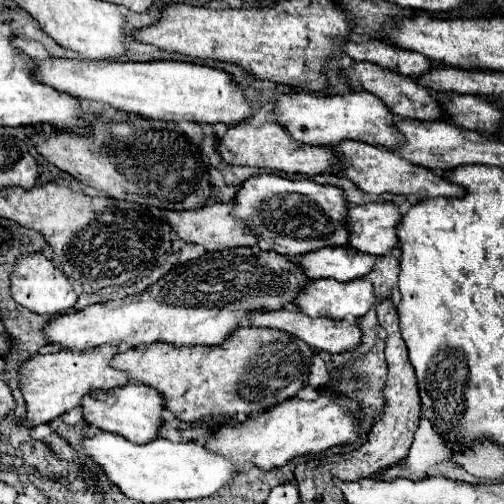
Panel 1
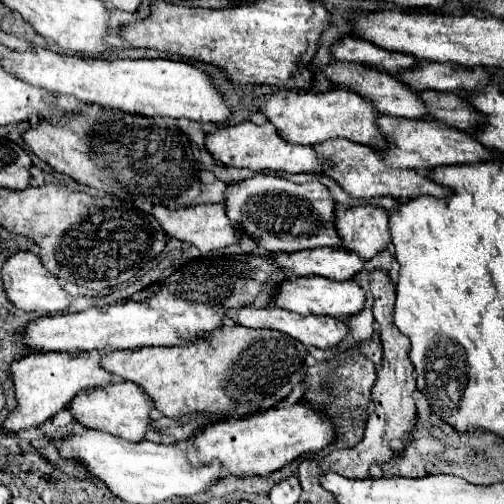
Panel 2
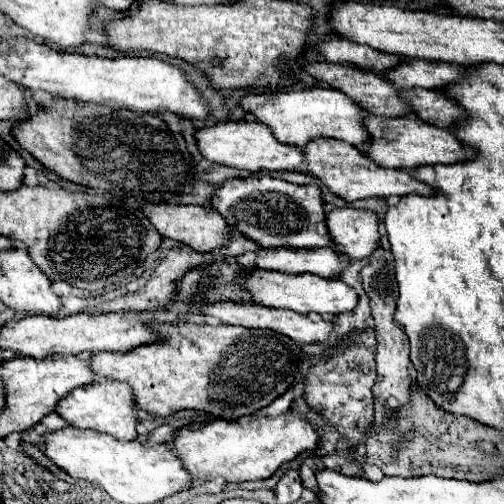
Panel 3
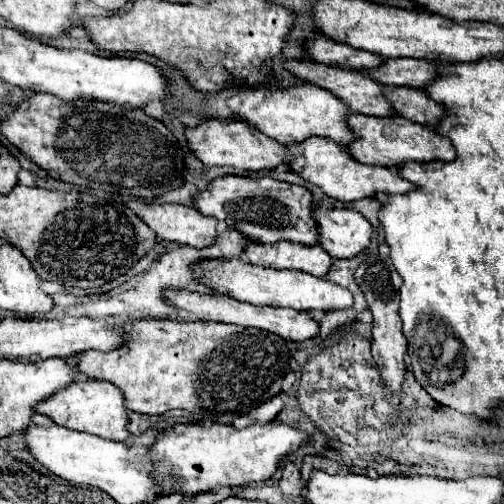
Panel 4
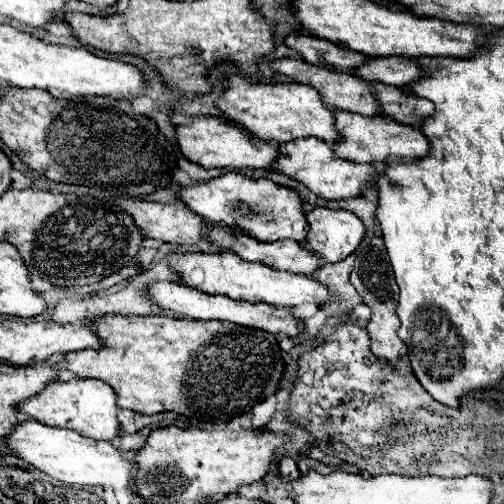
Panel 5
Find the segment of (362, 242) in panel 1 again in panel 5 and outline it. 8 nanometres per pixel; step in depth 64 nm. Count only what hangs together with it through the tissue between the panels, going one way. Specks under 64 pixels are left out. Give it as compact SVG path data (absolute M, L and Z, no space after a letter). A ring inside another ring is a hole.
M312 208L306 212L308 236L300 242L304 250L316 252L324 262L340 262L350 256L364 238L364 224L352 212Z

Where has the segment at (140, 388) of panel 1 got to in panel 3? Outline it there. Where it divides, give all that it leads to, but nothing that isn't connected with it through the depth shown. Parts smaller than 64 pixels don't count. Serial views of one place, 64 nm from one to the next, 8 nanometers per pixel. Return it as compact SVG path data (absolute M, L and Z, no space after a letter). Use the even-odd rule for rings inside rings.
M106 378L96 380L96 384L84 384L84 388L76 388L76 392L68 392L64 400L54 408L54 412L64 418L68 426L88 428L96 432L110 434L116 440L134 440L136 434L136 406L132 400L132 388L128 384L112 382Z

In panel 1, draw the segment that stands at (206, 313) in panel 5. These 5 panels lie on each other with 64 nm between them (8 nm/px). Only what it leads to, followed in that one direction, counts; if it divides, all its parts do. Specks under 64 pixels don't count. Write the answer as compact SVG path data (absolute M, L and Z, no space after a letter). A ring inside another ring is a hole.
M272 310L272 312L252 312L252 316L248 316L248 322L252 326L258 328L276 328L276 330L284 330L300 340L304 340L308 346L336 354L336 352L346 352L352 350L356 344L360 344L360 330L354 322L348 320L332 320L332 318L310 318L302 312L296 310Z

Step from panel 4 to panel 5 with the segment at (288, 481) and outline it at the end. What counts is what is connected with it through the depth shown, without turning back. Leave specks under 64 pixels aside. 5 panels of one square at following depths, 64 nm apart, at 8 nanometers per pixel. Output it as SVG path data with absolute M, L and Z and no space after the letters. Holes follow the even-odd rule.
M282 458L280 460L280 476L284 482L288 480L298 480L300 478L300 472L298 472L298 466L292 458Z

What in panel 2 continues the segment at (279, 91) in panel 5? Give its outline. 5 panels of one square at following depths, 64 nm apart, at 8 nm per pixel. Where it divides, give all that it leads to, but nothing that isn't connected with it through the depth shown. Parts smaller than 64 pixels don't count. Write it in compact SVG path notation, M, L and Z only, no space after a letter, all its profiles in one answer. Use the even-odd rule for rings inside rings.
M332 88L328 92L278 92L256 98L256 108L274 124L280 136L292 144L298 142L324 142L330 138L346 138L358 144L380 150L384 146L382 132L376 126L378 112L372 108L370 100L360 98L354 92Z

